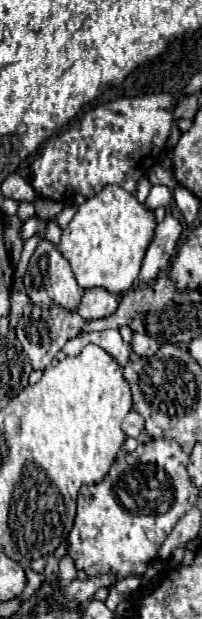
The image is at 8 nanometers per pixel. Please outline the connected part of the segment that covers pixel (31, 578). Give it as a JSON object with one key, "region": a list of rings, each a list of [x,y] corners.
{"region":[[[26,568],[26,588],[22,590],[22,594],[18,596],[18,600],[28,600],[36,594],[36,590],[42,586],[42,580],[44,580],[44,574],[36,574],[32,572],[30,568]]]}

